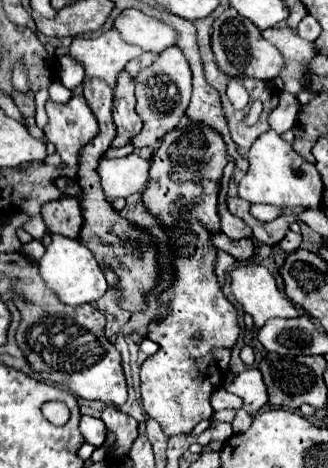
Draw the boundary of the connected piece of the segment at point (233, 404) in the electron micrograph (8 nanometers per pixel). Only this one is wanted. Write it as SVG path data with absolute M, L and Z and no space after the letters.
M220 388L212 394L212 408L214 410L224 410L224 408L236 408L238 410L240 408L240 398L230 394L228 390Z

